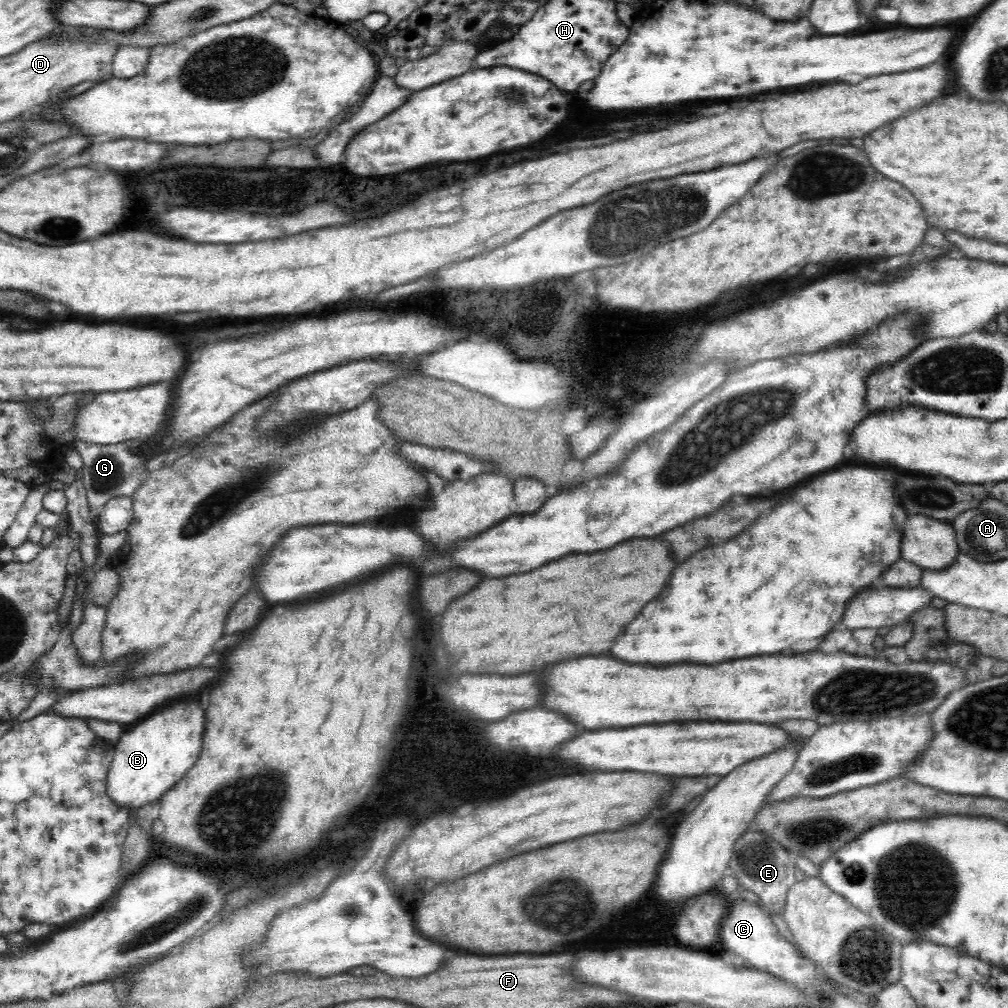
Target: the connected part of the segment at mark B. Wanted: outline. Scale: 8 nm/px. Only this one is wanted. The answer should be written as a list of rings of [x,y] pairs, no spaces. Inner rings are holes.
[[[178,700],[154,712],[130,732],[121,732],[114,742],[113,759],[106,777],[106,794],[114,805],[126,808],[130,814],[138,809],[154,804],[166,792],[172,790],[184,778],[184,774],[194,766],[202,746],[204,709],[194,700]]]

